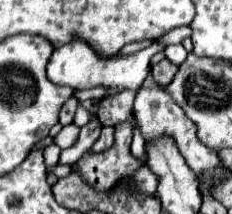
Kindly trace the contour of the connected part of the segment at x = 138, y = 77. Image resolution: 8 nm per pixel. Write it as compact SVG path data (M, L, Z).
M71 41L67 45L63 45L63 49L55 49L51 59L49 59L49 67L47 67L47 77L51 83L55 85L67 85L71 89L91 89L91 87L105 87L107 93L105 97L111 97L115 93L121 93L125 89L139 89L147 77L149 69L149 61L155 53L163 51L165 47L161 43L153 43L151 47L137 51L133 55L119 55L119 67L109 67L107 61L89 47L83 45L83 41Z

